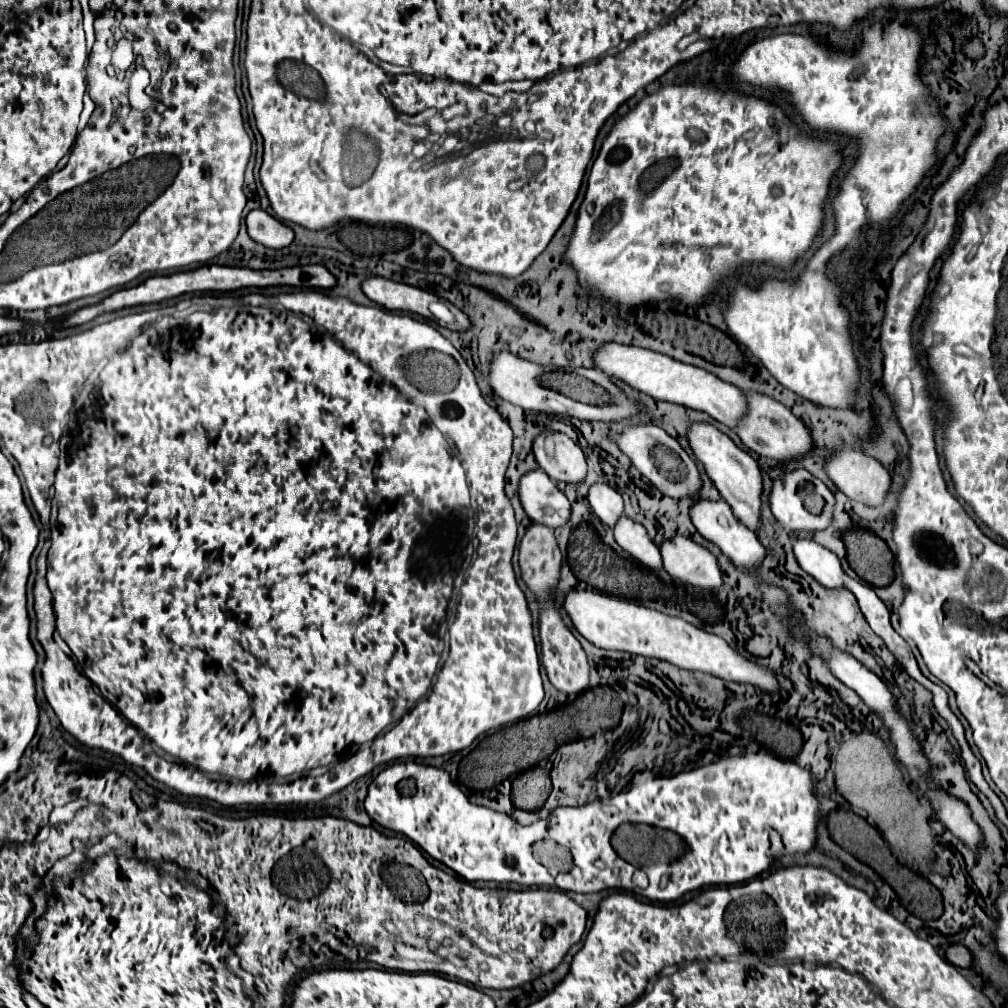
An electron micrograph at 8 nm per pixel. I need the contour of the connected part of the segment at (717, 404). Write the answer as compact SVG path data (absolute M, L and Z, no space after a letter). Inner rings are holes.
M603 344L595 354L593 360L597 364L599 370L603 370L607 376L611 378L619 378L623 382L627 382L629 386L653 396L655 400L667 400L667 402L675 402L693 410L701 410L707 412L709 416L713 416L717 422L729 426L731 430L743 420L743 416L747 414L747 394L729 384L723 382L721 378L717 378L715 374L673 360L665 354L653 352L653 350L645 350L645 348L637 348L637 346L623 346L623 344Z

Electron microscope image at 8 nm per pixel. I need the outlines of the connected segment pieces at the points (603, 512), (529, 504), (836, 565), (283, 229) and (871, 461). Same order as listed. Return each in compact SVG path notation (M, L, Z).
M607 484L591 486L589 504L597 514L597 518L609 528L613 528L617 520L623 516L623 498L617 490L609 488Z
M527 472L519 482L519 496L527 516L549 528L559 528L571 520L571 502L557 484L543 472Z
M795 538L793 548L795 548L795 558L797 558L799 566L811 578L815 578L821 586L825 586L829 590L845 586L845 580L843 580L845 572L841 568L839 558L831 550L819 546L817 542L807 540L807 538Z
M251 210L245 218L245 224L247 234L267 248L279 250L293 242L293 230L279 222L277 218L269 216L265 210Z
M853 446L839 448L835 452L835 456L827 462L825 470L827 470L829 478L835 482L835 486L845 496L849 496L851 500L857 500L857 502L861 502L865 506L871 506L871 508L881 506L885 502L885 498L887 498L889 488L891 488L891 474L889 474L889 470L881 462L877 462L875 458L865 456L863 452L855 450Z

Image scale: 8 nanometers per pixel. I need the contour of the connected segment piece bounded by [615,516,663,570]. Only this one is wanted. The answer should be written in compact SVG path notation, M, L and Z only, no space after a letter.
M623 516L623 520L619 520L619 524L615 526L615 540L633 560L643 564L645 568L649 570L663 568L657 544L649 538L647 530L641 524L633 522L631 518Z

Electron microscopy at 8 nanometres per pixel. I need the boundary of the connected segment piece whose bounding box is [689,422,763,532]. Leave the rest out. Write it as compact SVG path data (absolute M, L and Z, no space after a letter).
M693 424L689 428L689 444L699 462L703 462L707 476L717 486L723 500L731 506L735 518L749 530L757 532L761 528L761 492L763 492L763 478L757 460L753 460L747 452L733 444L729 436L719 432L711 424Z

